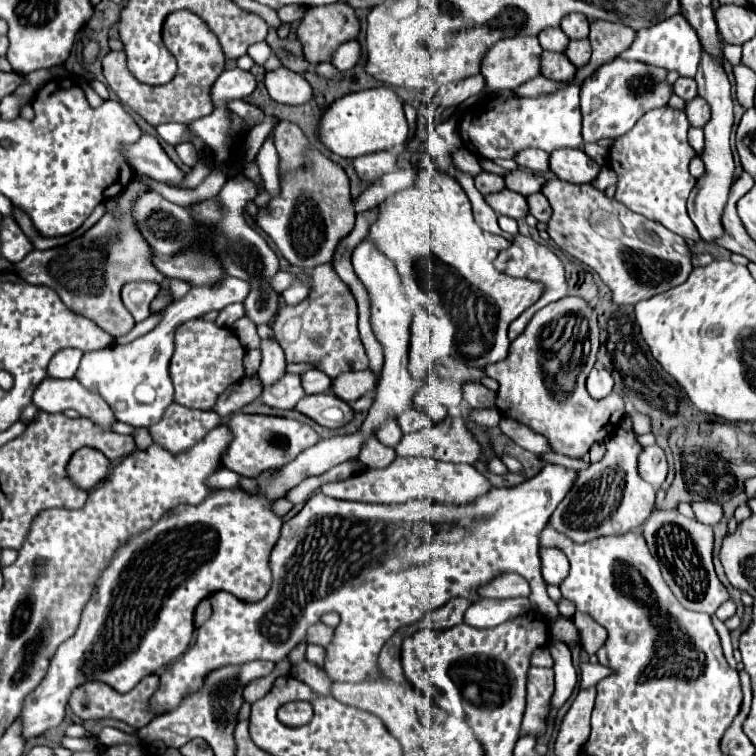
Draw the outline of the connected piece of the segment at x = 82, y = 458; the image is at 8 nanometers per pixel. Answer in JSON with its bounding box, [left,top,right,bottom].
[67,448,109,490]

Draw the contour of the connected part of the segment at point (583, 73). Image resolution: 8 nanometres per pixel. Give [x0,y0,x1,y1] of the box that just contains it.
[577,20,635,82]

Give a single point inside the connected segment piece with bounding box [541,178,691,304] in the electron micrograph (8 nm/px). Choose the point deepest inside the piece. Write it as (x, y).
(646, 261)

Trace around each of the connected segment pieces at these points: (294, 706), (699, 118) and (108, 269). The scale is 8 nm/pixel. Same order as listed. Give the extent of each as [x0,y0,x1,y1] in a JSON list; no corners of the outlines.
[[277,702,311,724],[685,96,709,126],[14,176,165,338]]

